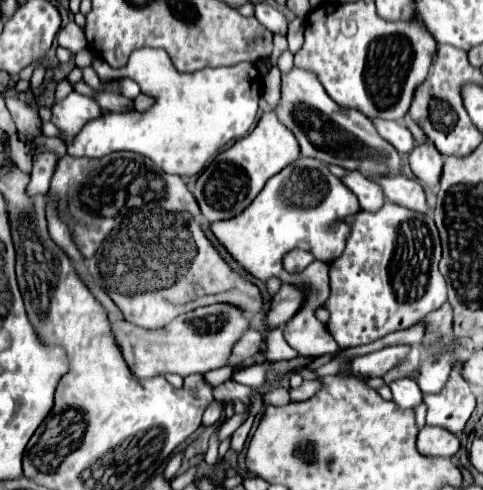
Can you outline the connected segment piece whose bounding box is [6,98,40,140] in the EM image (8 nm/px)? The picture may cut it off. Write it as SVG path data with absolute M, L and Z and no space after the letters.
M16 98L6 100L6 108L10 110L10 116L12 116L20 134L24 134L28 140L32 140L34 136L40 134L40 130L38 130L40 116L36 110L32 110L30 106L26 106L24 102L20 102Z

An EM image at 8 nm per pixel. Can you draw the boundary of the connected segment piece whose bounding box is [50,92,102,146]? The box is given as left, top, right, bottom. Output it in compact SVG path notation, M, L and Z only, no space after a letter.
M70 92L66 98L54 102L50 112L52 124L62 132L60 140L66 142L66 146L90 120L102 116L98 102L92 96L82 96L78 92Z

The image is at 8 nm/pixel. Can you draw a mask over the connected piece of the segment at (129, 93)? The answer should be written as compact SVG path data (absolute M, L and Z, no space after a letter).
M118 78L118 80L106 80L106 84L112 84L112 82L118 82L118 88L120 88L120 94L134 100L138 94L140 94L140 88L134 80L130 78Z

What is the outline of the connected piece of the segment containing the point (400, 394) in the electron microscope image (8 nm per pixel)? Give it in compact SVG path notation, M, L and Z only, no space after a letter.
M410 378L394 380L394 382L390 382L390 388L394 394L394 402L400 408L416 408L422 402L422 392L420 392L418 384Z

